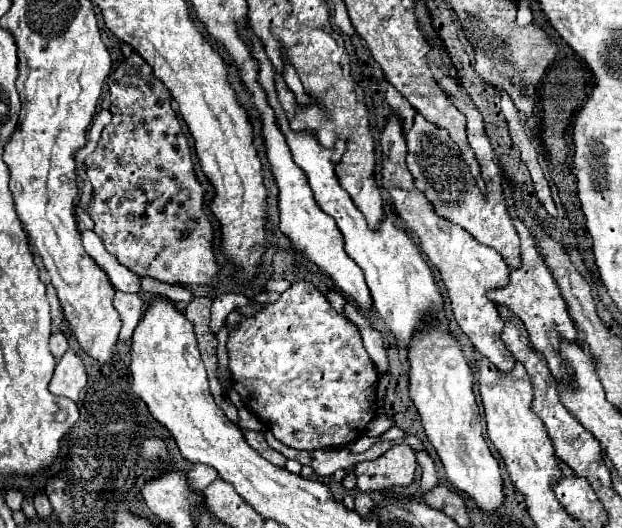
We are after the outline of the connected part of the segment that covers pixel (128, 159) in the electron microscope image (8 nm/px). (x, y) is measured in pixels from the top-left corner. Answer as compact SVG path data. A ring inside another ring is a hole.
M132 54L130 58L126 58L110 76L108 76L108 86L110 86L110 98L112 98L112 122L104 128L104 134L100 138L100 146L98 150L86 158L86 174L92 182L94 188L94 198L88 202L88 214L94 220L94 232L102 238L104 248L116 256L116 260L126 266L128 270L132 270L138 276L148 276L166 284L186 284L186 286L194 286L194 284L204 284L206 278L216 276L218 272L218 264L214 262L214 252L212 252L212 222L208 220L208 216L204 216L204 190L198 184L196 176L194 176L194 164L192 164L192 150L188 144L186 134L182 132L182 124L176 116L176 112L172 110L172 96L166 90L166 86L162 82L158 82L152 74L152 68L138 56Z

